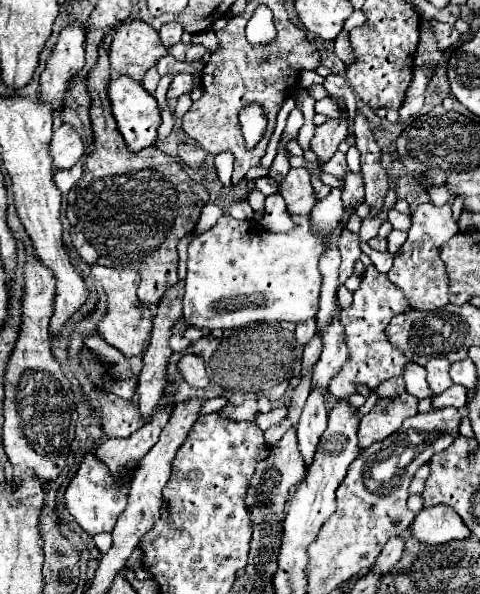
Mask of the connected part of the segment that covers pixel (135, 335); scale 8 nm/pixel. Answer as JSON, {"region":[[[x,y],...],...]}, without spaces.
{"region":[[[92,265],[92,273],[102,283],[108,295],[108,313],[98,325],[100,335],[106,339],[106,343],[122,351],[126,357],[142,355],[144,343],[152,333],[153,322],[150,309],[146,313],[146,307],[142,307],[142,303],[136,297],[136,289],[140,285],[140,273],[136,273],[134,269],[110,269],[102,265]]]}

